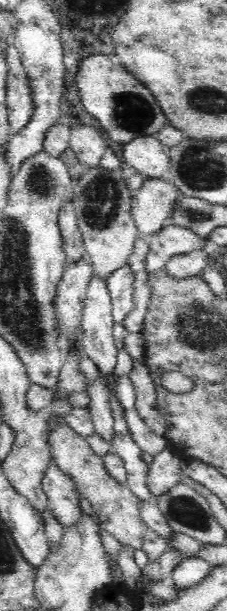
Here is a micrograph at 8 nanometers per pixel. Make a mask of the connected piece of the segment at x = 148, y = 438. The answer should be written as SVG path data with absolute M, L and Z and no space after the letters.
M124 409L124 420L126 420L130 436L141 451L150 453L154 457L168 447L166 436L152 433L136 409Z

